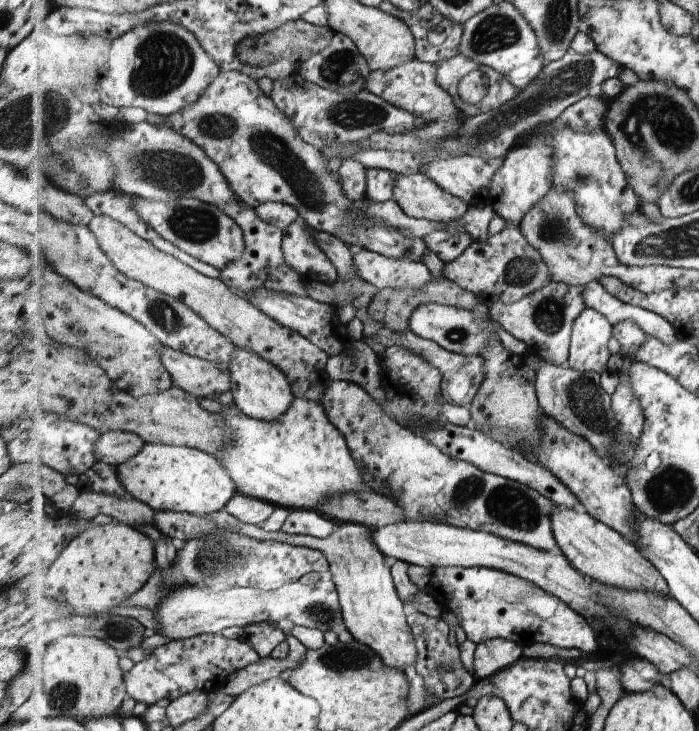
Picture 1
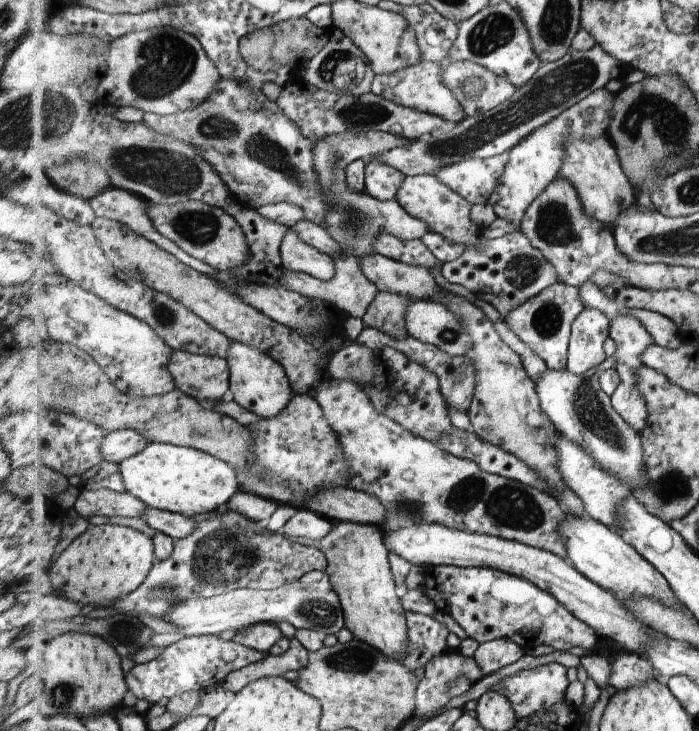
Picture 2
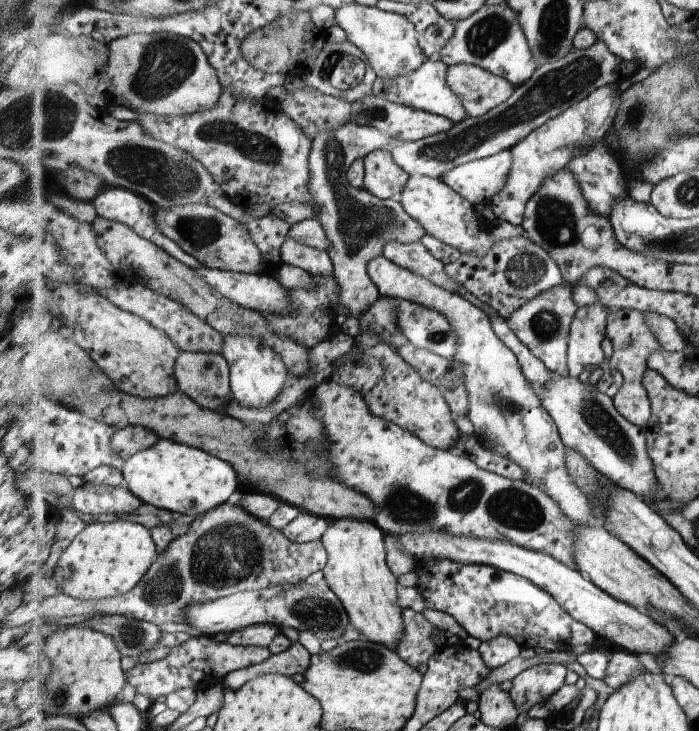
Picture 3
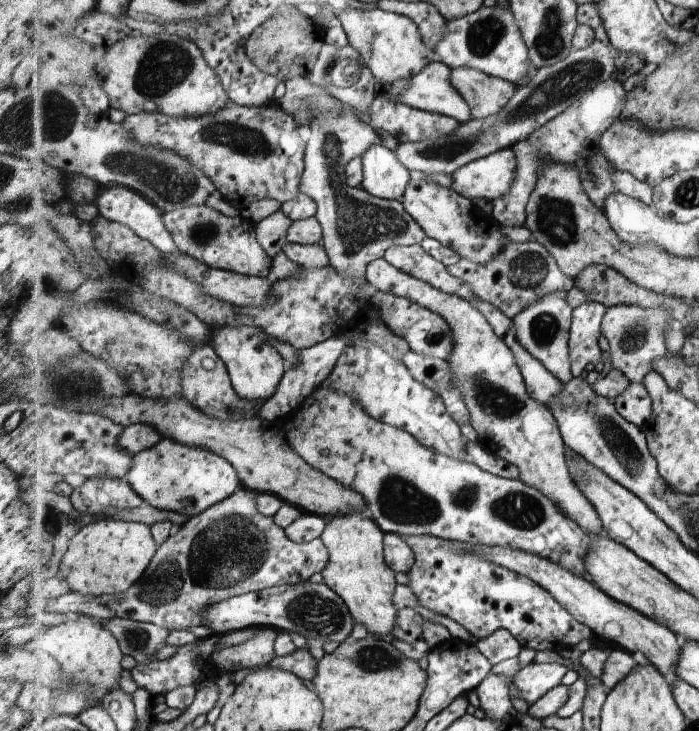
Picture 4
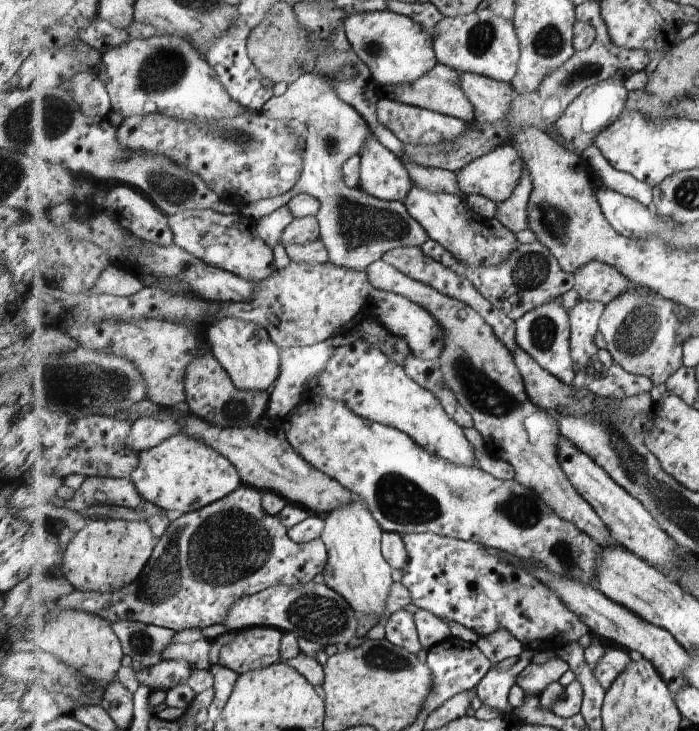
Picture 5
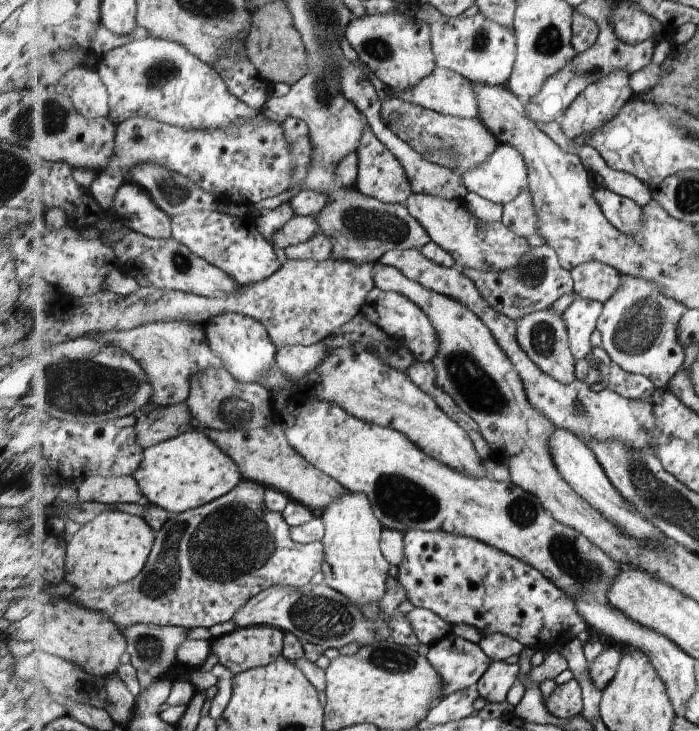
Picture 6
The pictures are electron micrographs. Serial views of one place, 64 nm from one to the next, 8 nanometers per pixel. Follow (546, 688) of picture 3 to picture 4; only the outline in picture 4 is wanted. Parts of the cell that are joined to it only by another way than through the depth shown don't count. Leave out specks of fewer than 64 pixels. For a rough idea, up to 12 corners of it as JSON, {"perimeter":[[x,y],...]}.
{"perimeter":[[529,664],[514,696],[532,705],[563,684],[563,664]]}

